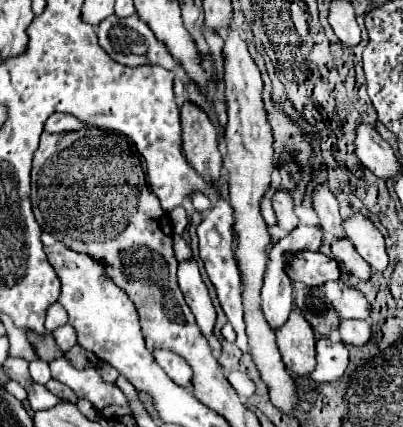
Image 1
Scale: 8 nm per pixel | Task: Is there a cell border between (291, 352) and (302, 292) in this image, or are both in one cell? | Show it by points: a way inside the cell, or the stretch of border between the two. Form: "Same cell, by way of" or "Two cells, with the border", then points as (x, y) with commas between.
Two cells, with the border (294, 307), (298, 309), (301, 316), (304, 316), (305, 320), (312, 326), (316, 337)

